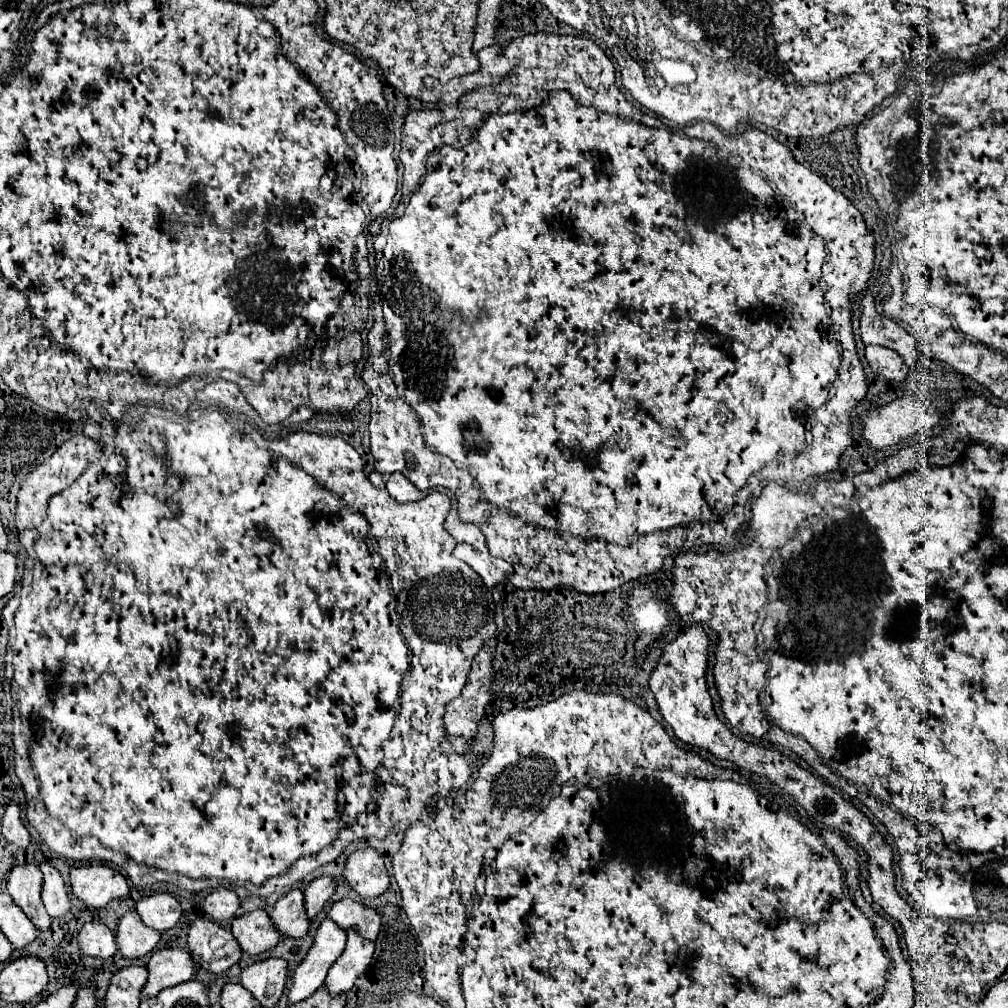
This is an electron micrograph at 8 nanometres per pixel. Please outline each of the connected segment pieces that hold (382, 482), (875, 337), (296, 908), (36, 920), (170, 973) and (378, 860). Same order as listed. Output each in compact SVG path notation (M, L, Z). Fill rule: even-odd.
M372 471L370 475L368 475L368 479L370 479L370 483L374 485L374 487L386 487L386 491L392 495L392 499L394 499L394 495L398 495L398 493L408 493L408 489L416 489L404 475L400 475L400 473L392 473L392 475L382 475L382 473L376 473L376 471Z
M864 295L860 301L860 337L864 345L882 345L896 351L908 367L914 367L918 361L914 337L904 331L898 323L878 313L874 307L874 299Z
M292 889L288 895L280 897L268 915L278 933L284 937L300 939L308 933L310 921L304 911L304 895L300 889Z
M16 865L10 871L8 895L14 899L14 903L22 909L22 913L34 923L38 931L46 931L50 929L50 917L40 899L40 881L42 873L36 865Z
M176 947L154 951L146 969L148 979L146 985L142 987L144 997L156 997L162 989L190 981L196 973L188 949L176 949Z
M372 847L354 851L346 859L342 875L344 875L344 881L364 899L374 899L382 895L390 885L384 859Z

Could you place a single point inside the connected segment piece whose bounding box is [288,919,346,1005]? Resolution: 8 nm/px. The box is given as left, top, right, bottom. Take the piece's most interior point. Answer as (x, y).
(329, 941)

